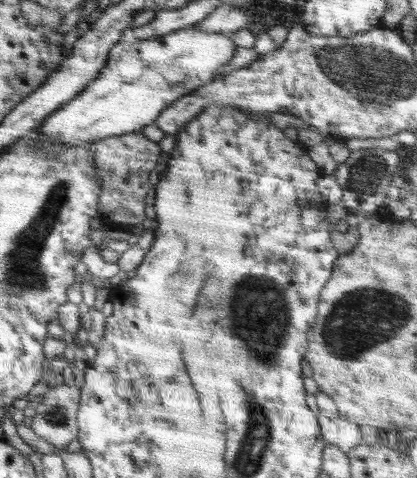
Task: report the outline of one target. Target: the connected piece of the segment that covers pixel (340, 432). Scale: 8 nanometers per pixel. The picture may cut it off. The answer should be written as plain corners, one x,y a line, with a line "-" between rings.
321,413
317,415
320,433
329,446
337,446
344,453
355,448
361,440
360,425
349,422
341,416
326,417

